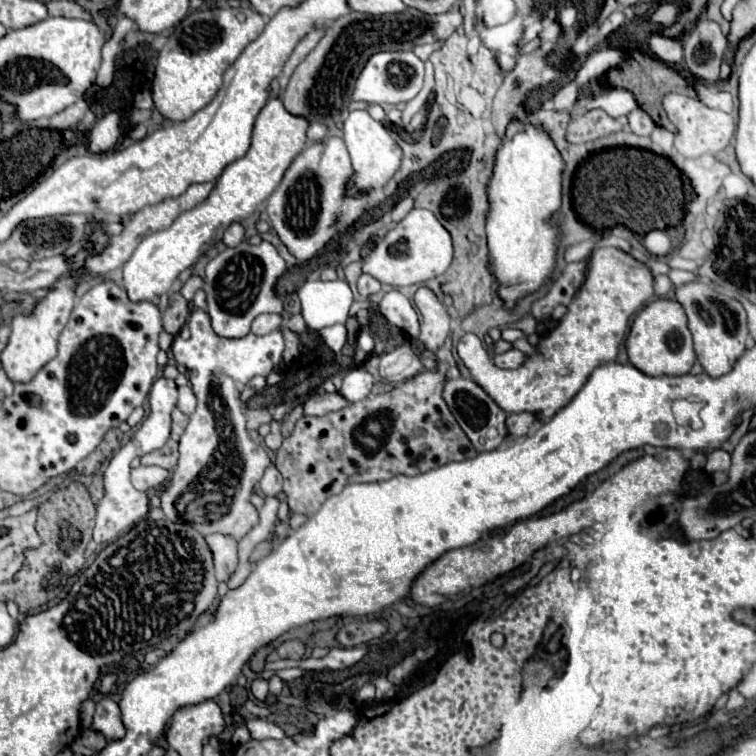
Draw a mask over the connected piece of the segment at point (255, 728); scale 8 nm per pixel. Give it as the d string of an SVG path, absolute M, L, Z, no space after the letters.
M246 719L246 727L252 735L254 741L264 741L264 739L282 739L284 731L266 719Z

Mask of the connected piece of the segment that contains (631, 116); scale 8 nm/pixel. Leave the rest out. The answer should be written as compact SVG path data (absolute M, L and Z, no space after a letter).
M640 107L628 113L628 121L630 121L630 129L636 135L646 135L646 137L654 137L658 131L658 125L648 117L648 113L644 113Z

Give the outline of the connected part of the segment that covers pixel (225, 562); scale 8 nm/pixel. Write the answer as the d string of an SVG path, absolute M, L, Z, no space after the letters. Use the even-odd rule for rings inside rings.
M208 535L206 537L212 553L214 553L214 565L216 565L216 579L228 581L230 575L236 571L238 565L238 553L236 553L236 539L226 535Z

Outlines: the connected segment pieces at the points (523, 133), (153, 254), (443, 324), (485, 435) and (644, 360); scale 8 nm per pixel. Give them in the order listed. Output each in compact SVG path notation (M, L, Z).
M510 123L506 139L496 153L494 175L488 185L490 213L486 221L492 273L498 279L498 295L512 307L522 295L536 291L552 273L556 253L556 229L548 225L560 207L562 157L550 137L534 125Z
M270 87L268 103L256 117L252 145L248 153L224 169L214 191L204 203L190 211L184 211L168 229L144 237L132 257L126 261L122 285L128 291L128 297L132 301L150 301L152 297L166 293L172 281L184 269L196 263L208 243L216 243L222 239L222 233L228 229L230 223L250 217L278 187L294 157L304 151L308 125L310 123L306 117L296 117L294 113L288 113L288 109L284 109L282 99L278 97L278 91Z
M420 287L416 291L414 305L422 313L422 329L418 341L426 351L436 353L450 335L450 315L440 299L426 287Z
M458 377L458 379L446 381L446 385L444 385L444 399L446 399L452 415L456 417L458 425L468 435L468 439L472 441L472 445L474 445L474 449L478 453L498 449L504 443L504 439L508 437L508 427L504 425L508 413L502 411L496 405L496 401L492 401L492 397L488 397L488 393L484 393L484 389L480 389L480 385L476 385L472 379Z
M656 299L648 303L632 323L626 351L630 363L646 375L686 375L696 363L696 355L682 305L676 299Z

